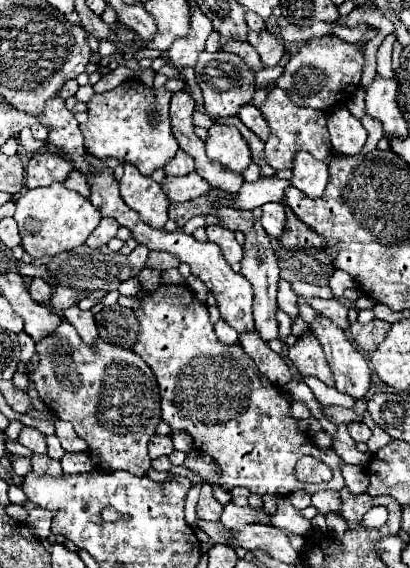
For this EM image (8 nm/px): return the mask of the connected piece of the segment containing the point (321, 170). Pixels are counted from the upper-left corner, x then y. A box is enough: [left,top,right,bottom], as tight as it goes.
[291,152,327,198]

